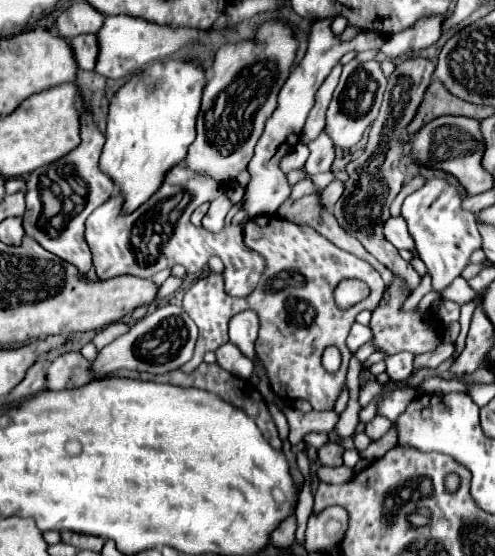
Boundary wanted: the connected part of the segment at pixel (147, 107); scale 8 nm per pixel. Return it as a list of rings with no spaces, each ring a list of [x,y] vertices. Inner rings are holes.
[[[189,62],[149,66],[127,80],[109,104],[101,170],[115,180],[123,196],[123,214],[135,212],[165,180],[165,172],[181,164],[195,140],[195,118],[201,106],[205,74]]]

